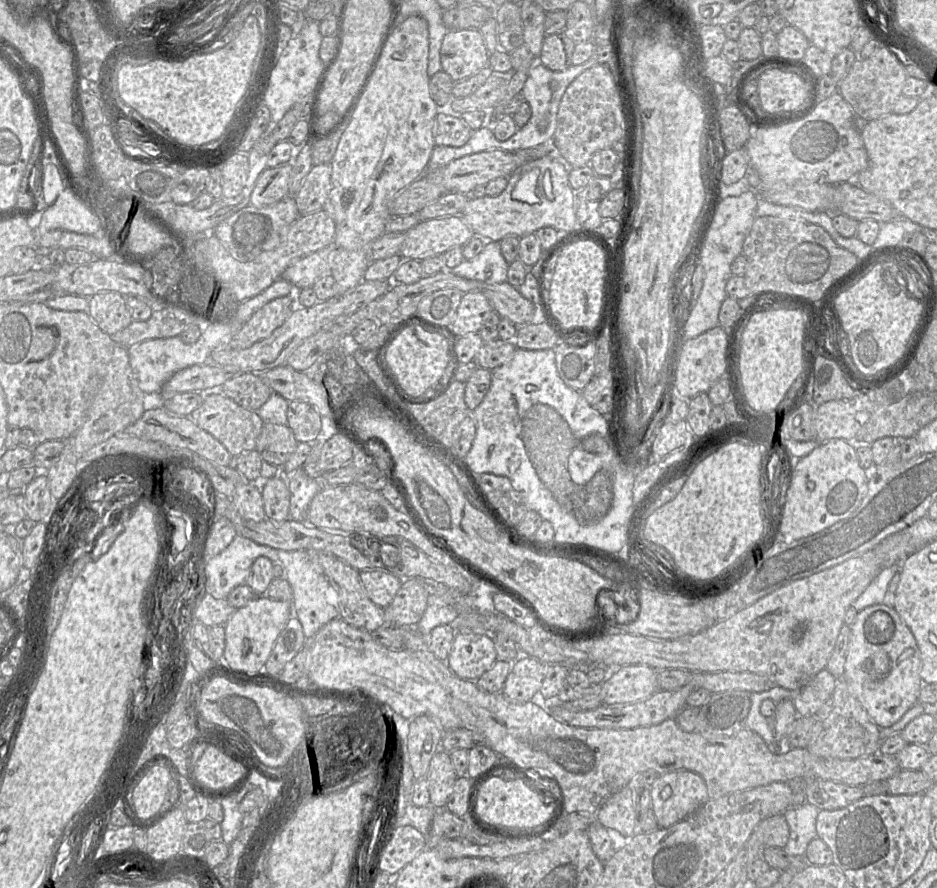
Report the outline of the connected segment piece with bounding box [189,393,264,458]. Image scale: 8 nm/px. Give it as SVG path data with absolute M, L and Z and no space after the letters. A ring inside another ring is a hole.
M222 393L205 396L203 403L189 417L201 429L219 440L234 458L256 448L257 438L264 425L264 421L255 411L241 407Z

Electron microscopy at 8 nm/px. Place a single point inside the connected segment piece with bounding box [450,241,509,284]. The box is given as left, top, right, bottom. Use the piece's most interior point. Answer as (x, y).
(490, 266)

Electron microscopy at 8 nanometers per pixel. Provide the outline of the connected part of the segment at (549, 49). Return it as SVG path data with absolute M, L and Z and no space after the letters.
M563 31L545 35L537 61L551 71L563 71L571 64L575 43Z

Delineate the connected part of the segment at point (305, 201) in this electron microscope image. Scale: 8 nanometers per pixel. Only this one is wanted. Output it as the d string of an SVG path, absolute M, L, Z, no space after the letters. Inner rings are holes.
M330 163L312 167L295 195L300 216L323 210L331 189L331 173Z

